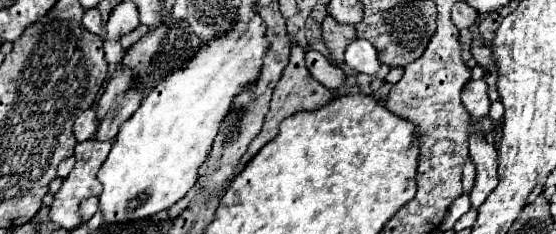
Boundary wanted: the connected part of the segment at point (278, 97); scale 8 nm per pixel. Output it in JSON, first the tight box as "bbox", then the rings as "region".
{"bbox":[237,39,339,173],"region":[[[291,39],[289,65],[285,67],[285,71],[283,71],[283,75],[281,75],[281,79],[279,79],[279,83],[277,83],[277,87],[275,87],[275,91],[273,91],[271,107],[269,107],[269,111],[267,111],[267,115],[265,115],[263,129],[261,129],[261,133],[253,139],[253,143],[251,143],[249,149],[247,149],[247,153],[243,155],[239,167],[237,167],[237,173],[243,169],[243,165],[245,165],[249,159],[253,159],[253,157],[257,155],[257,151],[259,151],[265,143],[269,143],[269,141],[279,133],[279,123],[281,123],[283,119],[287,119],[289,115],[295,115],[295,113],[299,113],[299,111],[315,111],[315,109],[327,105],[329,101],[337,99],[337,97],[339,97],[337,91],[327,89],[325,85],[321,85],[319,81],[315,81],[315,79],[311,77],[307,65],[305,65],[305,49],[303,49],[295,39]]]}

